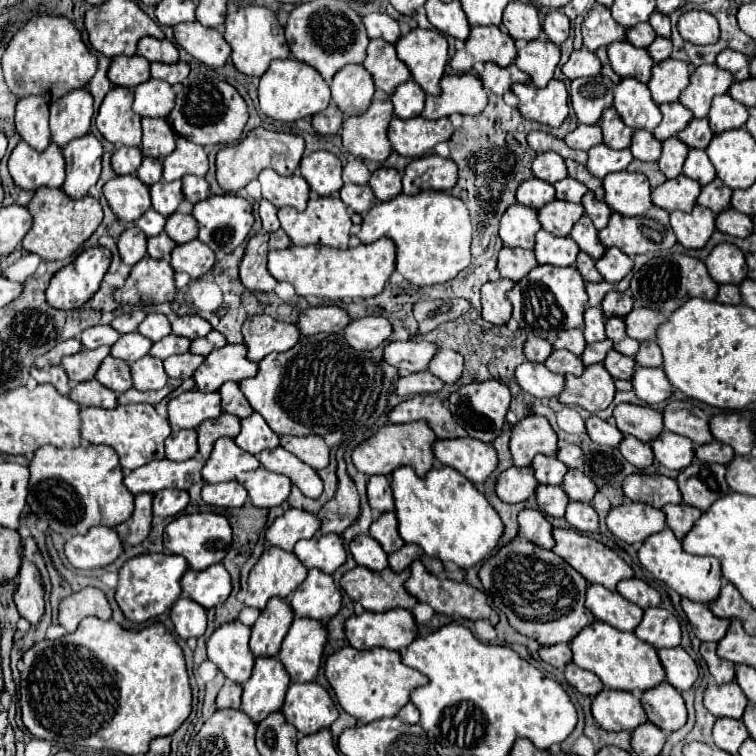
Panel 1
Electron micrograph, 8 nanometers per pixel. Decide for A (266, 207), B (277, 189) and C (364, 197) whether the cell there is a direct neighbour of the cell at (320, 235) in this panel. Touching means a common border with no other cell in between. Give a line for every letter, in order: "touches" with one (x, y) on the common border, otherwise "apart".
A: touches (277, 218)
B: touches (296, 208)
C: touches (344, 203)

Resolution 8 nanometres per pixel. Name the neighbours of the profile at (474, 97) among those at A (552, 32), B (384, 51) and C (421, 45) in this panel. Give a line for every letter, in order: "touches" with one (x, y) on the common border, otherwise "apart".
A: apart
B: apart
C: touches (439, 88)

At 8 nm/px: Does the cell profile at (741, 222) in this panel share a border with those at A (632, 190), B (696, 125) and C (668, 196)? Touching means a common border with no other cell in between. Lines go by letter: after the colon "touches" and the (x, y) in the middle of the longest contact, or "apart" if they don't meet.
A: apart
B: apart
C: apart

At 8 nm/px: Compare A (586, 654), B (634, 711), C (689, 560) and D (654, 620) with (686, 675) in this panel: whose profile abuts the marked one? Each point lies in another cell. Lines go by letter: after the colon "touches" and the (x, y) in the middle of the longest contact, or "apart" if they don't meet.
A: touches (661, 664)
B: apart
C: apart
D: touches (668, 647)

